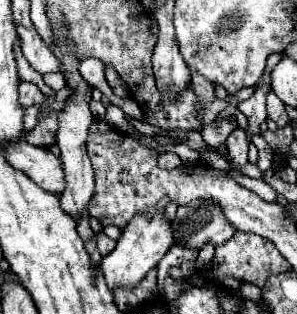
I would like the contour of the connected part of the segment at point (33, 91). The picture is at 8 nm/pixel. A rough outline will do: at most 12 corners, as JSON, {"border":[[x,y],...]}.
{"border":[[21,81],[19,103],[23,109],[43,105],[45,95],[35,83]]}

